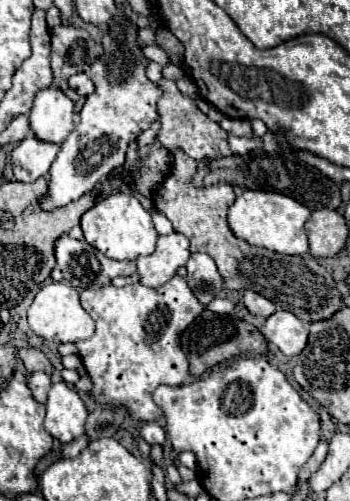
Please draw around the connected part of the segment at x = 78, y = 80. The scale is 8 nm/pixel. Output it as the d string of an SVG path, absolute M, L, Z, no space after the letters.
M84 72L70 76L70 78L68 78L68 86L70 86L72 90L76 90L78 96L88 96L88 94L94 92L94 84L92 84L92 80L90 80Z

